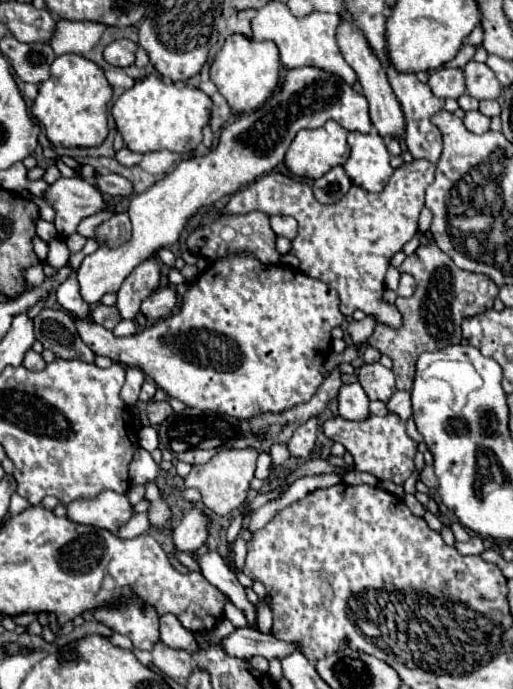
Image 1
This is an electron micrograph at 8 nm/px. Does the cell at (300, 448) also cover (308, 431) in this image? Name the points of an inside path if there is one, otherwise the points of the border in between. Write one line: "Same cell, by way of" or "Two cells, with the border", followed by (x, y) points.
Same cell, by way of (310, 442)

